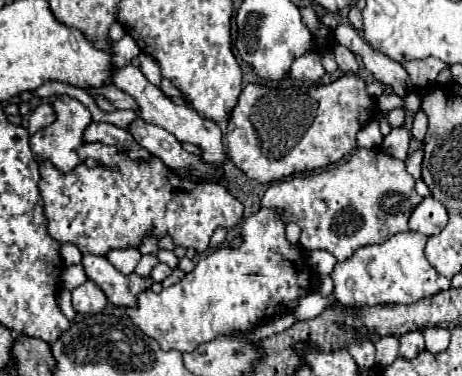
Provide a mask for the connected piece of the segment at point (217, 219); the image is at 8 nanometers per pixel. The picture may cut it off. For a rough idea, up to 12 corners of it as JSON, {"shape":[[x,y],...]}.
{"shape":[[81,144],[39,162],[51,238],[81,254],[171,236],[205,252],[243,204],[159,158]]}

